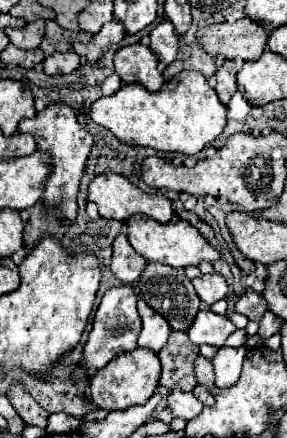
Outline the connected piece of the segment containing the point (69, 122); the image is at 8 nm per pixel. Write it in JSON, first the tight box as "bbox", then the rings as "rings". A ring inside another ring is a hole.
{"bbox":[19,103,93,221],"rings":[[[65,103],[47,105],[35,117],[23,119],[19,123],[19,131],[21,133],[31,133],[37,141],[37,147],[55,157],[55,167],[53,167],[53,173],[47,179],[45,195],[43,195],[43,201],[47,205],[47,213],[53,215],[53,217],[65,217],[65,219],[73,221],[77,217],[79,181],[83,177],[85,161],[87,161],[91,145],[93,145],[93,135],[79,125],[73,109]]]}

